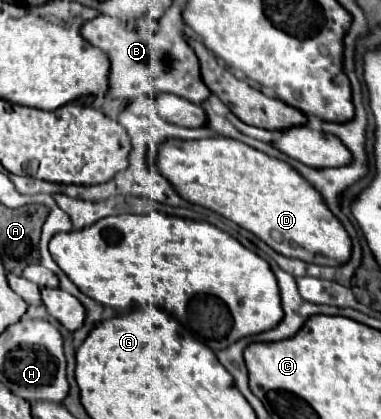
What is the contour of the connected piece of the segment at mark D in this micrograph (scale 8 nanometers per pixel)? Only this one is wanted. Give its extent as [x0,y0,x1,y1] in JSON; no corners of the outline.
[150,136,350,266]

